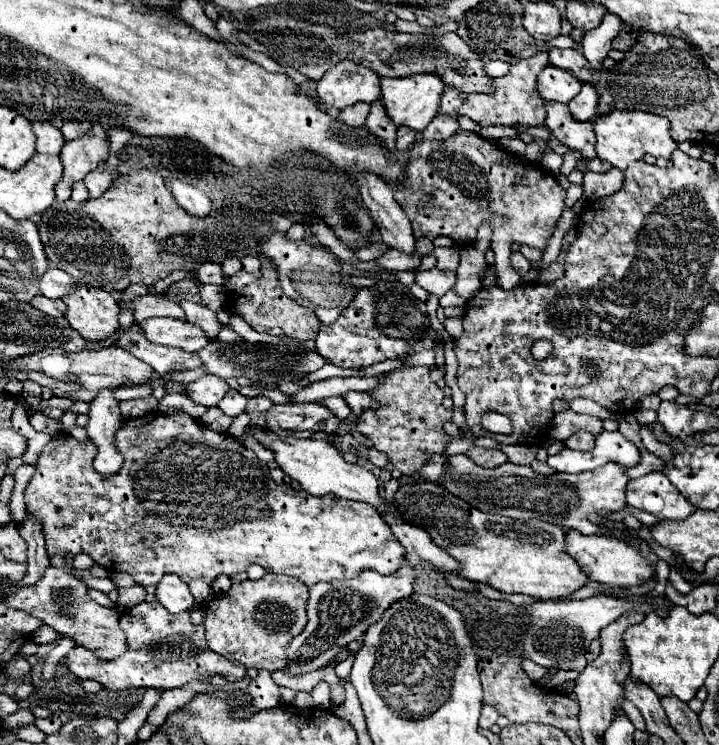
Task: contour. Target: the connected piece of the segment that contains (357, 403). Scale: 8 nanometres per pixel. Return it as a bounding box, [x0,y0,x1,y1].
[343,392,379,416]

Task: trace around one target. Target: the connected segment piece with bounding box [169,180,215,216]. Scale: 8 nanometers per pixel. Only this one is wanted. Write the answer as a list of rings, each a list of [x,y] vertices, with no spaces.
[[[171,180],[169,188],[171,188],[175,200],[179,202],[179,206],[185,208],[189,214],[207,216],[209,212],[215,212],[213,202],[209,200],[209,196],[205,196],[201,190],[193,188],[191,184],[185,184],[181,180]]]

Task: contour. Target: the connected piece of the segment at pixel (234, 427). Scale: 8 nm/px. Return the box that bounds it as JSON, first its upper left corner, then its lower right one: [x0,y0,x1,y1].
[227,412,250,436]

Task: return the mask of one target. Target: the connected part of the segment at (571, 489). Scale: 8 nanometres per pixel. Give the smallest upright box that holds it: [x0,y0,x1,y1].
[441,454,627,534]

